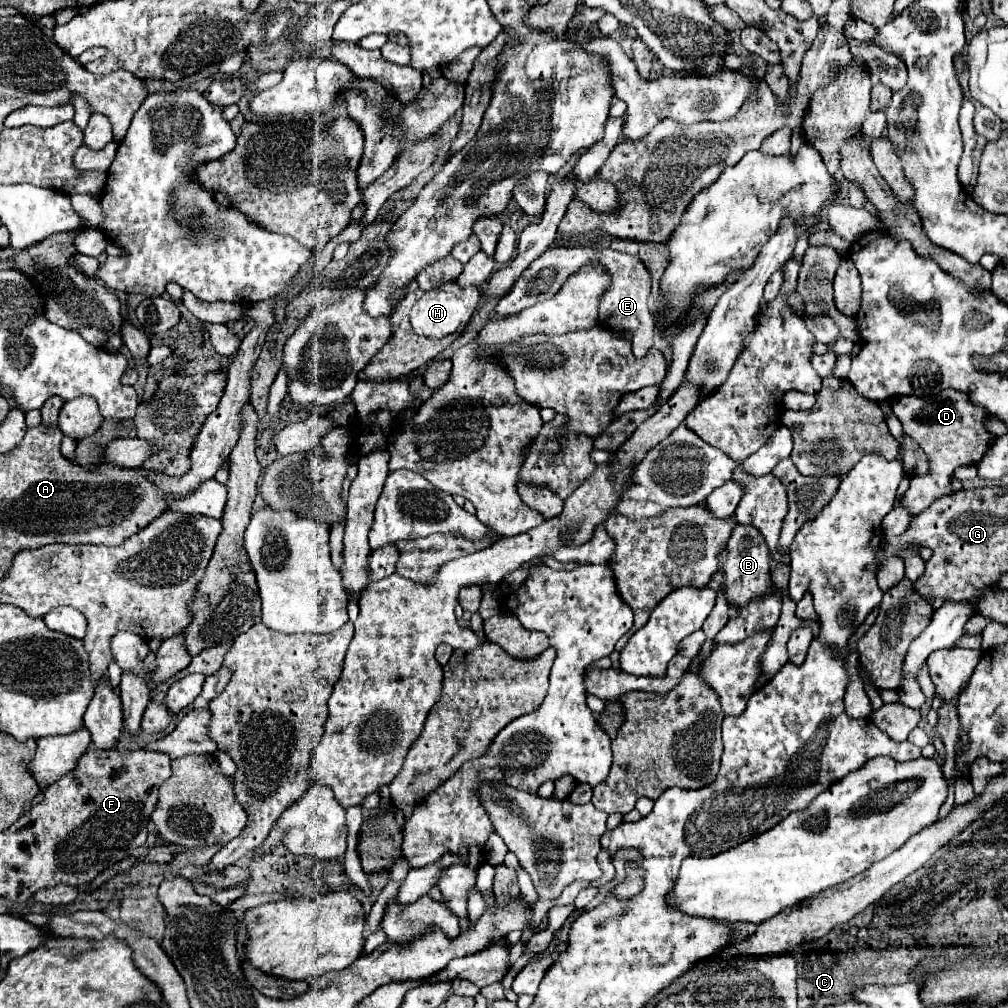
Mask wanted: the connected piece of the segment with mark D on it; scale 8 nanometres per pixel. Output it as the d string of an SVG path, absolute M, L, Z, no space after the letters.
M942 390L940 394L918 398L918 396L896 396L892 400L892 410L902 422L904 434L914 438L920 448L926 452L932 472L926 478L910 478L910 488L906 490L904 504L906 510L916 516L920 510L930 506L936 498L950 494L950 478L958 466L976 464L984 456L992 434L982 426L988 414L982 408L976 408L966 394L956 390Z

